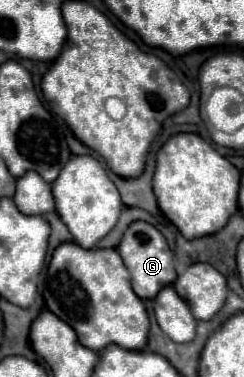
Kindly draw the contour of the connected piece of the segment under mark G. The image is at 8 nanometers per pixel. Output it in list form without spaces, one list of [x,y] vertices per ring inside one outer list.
[[[149,222],[129,224],[129,228],[125,230],[123,240],[121,240],[117,250],[123,258],[123,264],[127,266],[129,274],[131,274],[131,286],[141,300],[155,298],[157,292],[163,286],[169,286],[169,284],[175,282],[177,272],[175,272],[175,266],[173,266],[173,252],[169,250],[165,236],[155,226],[151,226]]]

